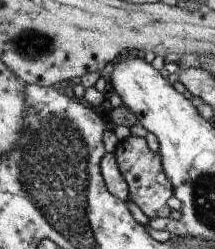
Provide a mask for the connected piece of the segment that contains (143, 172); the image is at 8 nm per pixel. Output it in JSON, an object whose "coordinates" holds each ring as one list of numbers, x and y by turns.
{"coordinates":[[133,135,127,140,118,142,114,155,124,181,128,184,129,199,135,202,150,219,169,217,172,208,167,204,167,200,174,195,174,185,163,168,162,156,149,150,145,137]]}

